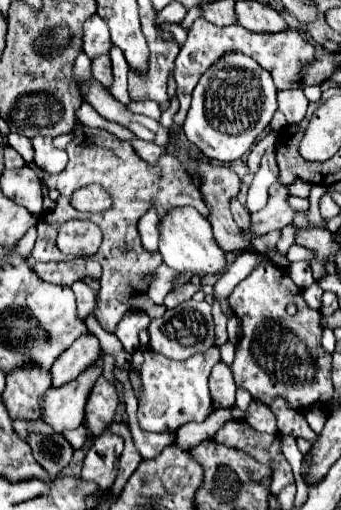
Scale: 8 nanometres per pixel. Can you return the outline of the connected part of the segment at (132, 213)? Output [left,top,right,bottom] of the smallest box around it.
[31,125,209,331]

